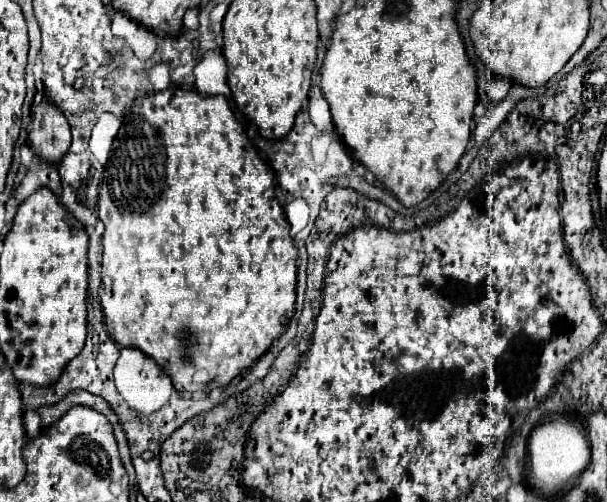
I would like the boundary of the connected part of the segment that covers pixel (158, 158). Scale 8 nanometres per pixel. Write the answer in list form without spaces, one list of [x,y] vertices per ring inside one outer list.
[[[173,86],[167,88],[165,92],[155,92],[151,96],[145,96],[137,106],[131,106],[129,112],[125,112],[123,124],[119,128],[119,134],[113,142],[113,150],[109,156],[109,162],[105,164],[105,172],[103,172],[103,184],[99,188],[99,204],[97,204],[97,212],[99,212],[99,220],[105,224],[105,232],[103,232],[103,256],[101,256],[101,266],[103,266],[103,294],[101,294],[101,306],[105,312],[105,328],[109,330],[109,334],[113,336],[113,340],[121,346],[121,348],[139,348],[145,356],[153,358],[161,370],[171,378],[175,390],[183,396],[193,394],[193,392],[211,392],[213,388],[223,388],[227,386],[233,378],[237,378],[239,374],[247,372],[269,348],[271,344],[279,338],[279,334],[285,330],[285,326],[289,324],[293,312],[295,312],[295,284],[297,284],[297,252],[295,252],[295,244],[293,238],[289,236],[289,222],[285,220],[285,212],[283,206],[277,198],[277,186],[275,186],[275,174],[273,170],[269,170],[269,166],[259,158],[257,150],[253,148],[253,144],[247,140],[243,126],[237,122],[229,102],[225,96],[209,96],[209,98],[201,98],[197,92],[183,92],[181,88]]]

